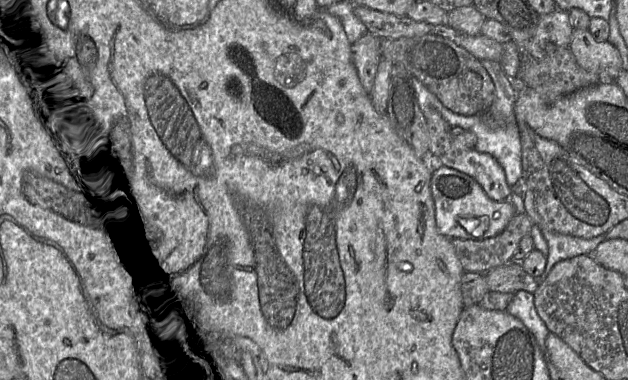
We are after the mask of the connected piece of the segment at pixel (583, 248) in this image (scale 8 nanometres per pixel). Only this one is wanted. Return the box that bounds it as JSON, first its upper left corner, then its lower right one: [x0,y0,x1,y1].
[535,230,606,283]

